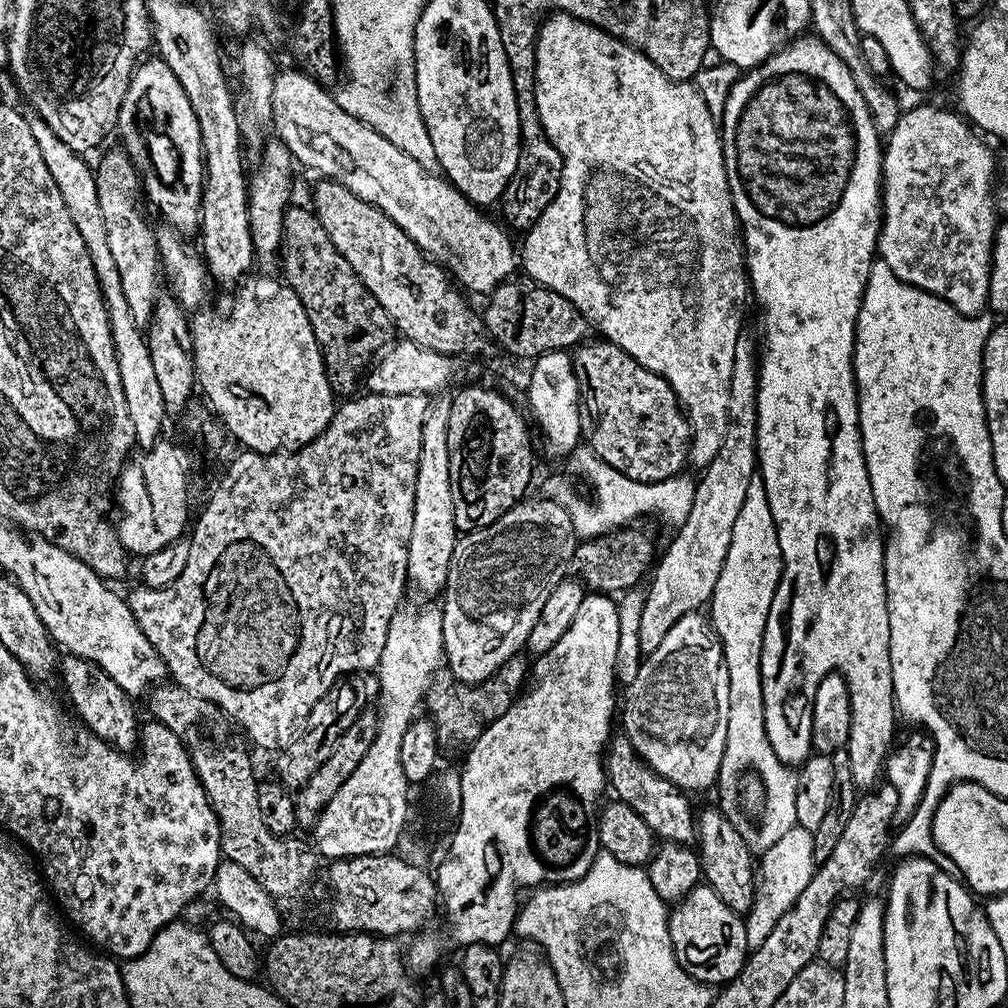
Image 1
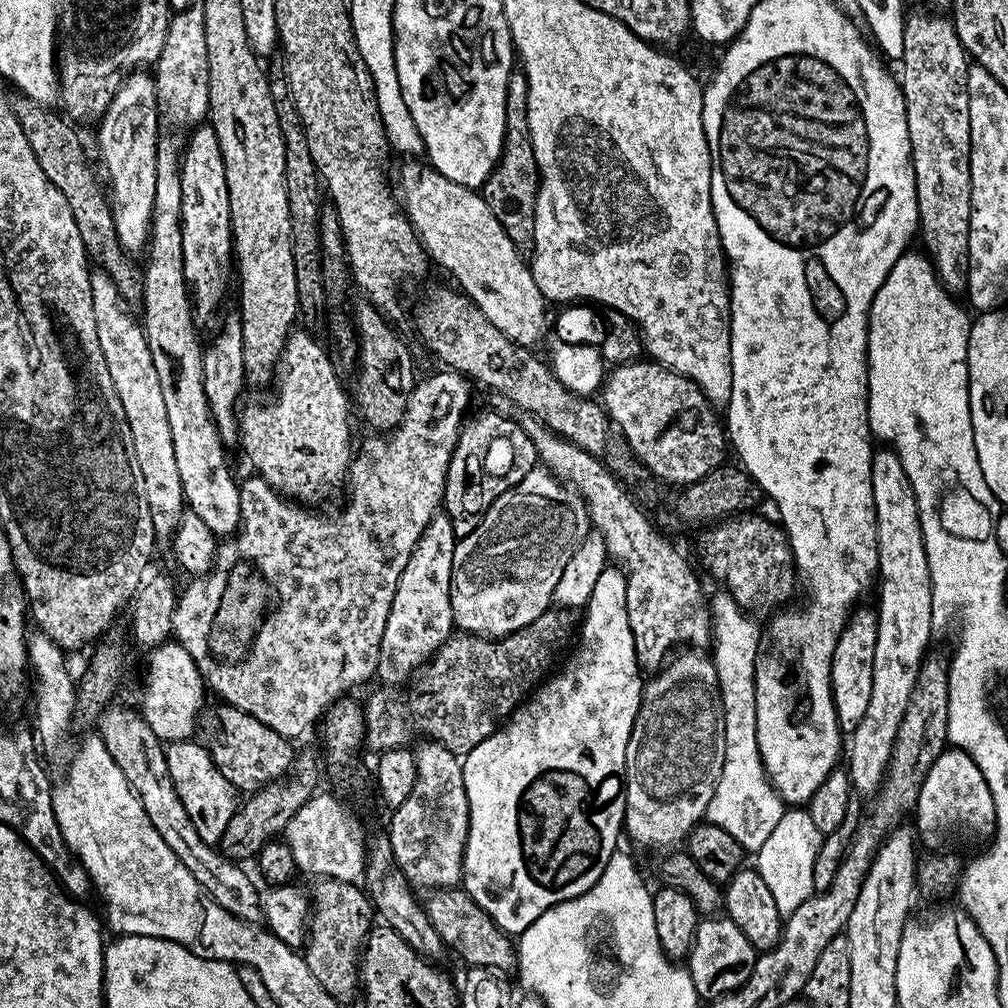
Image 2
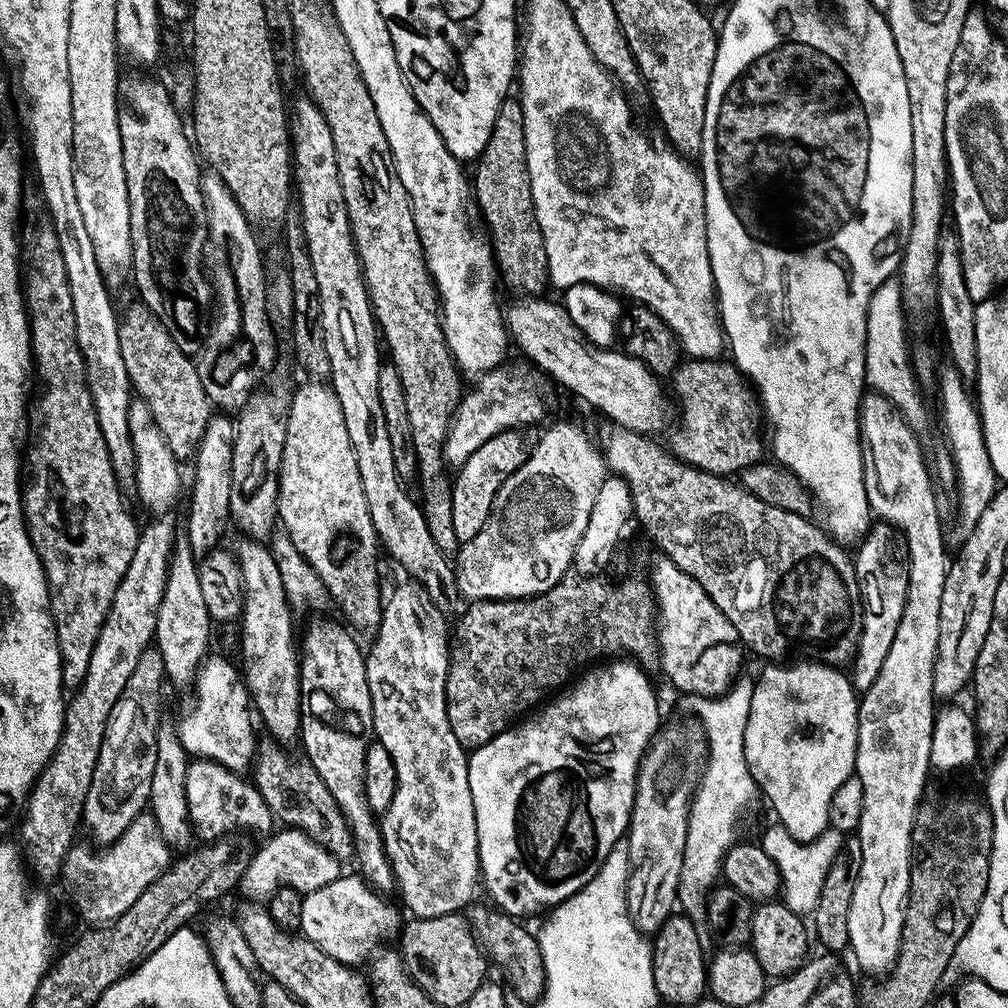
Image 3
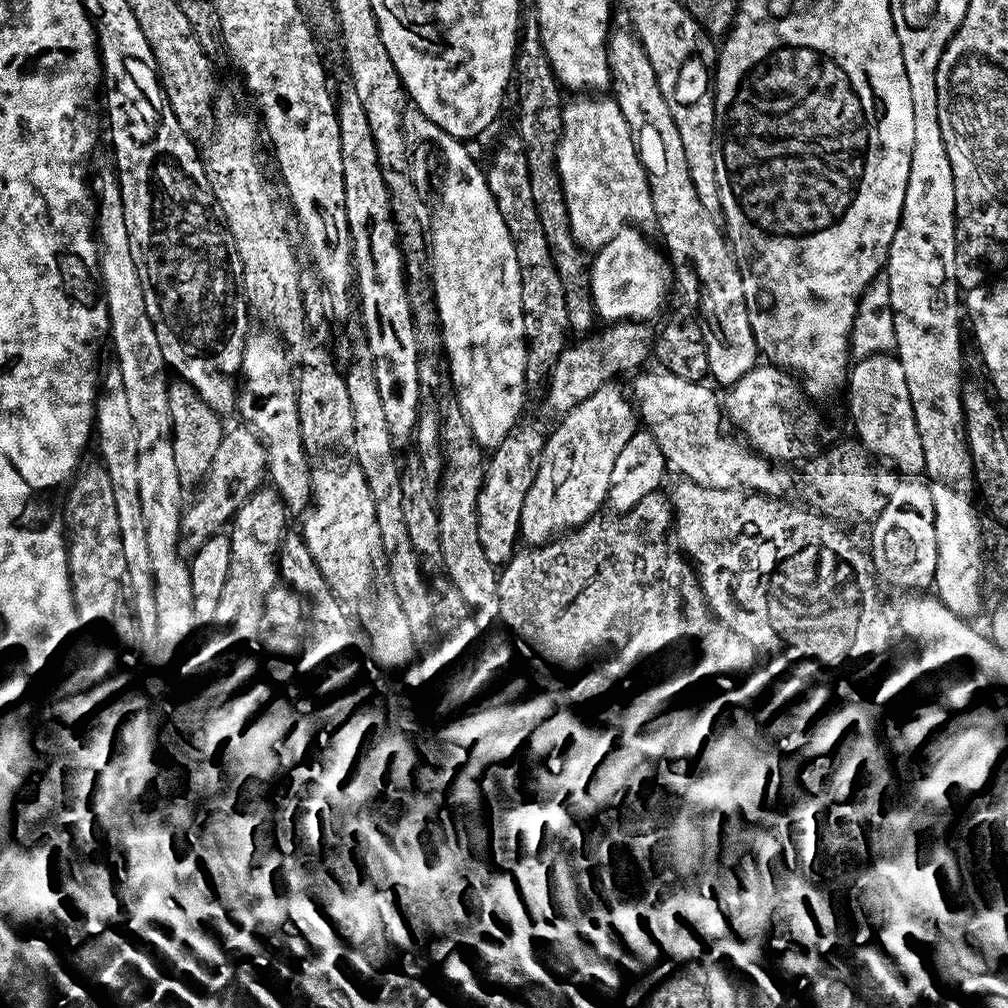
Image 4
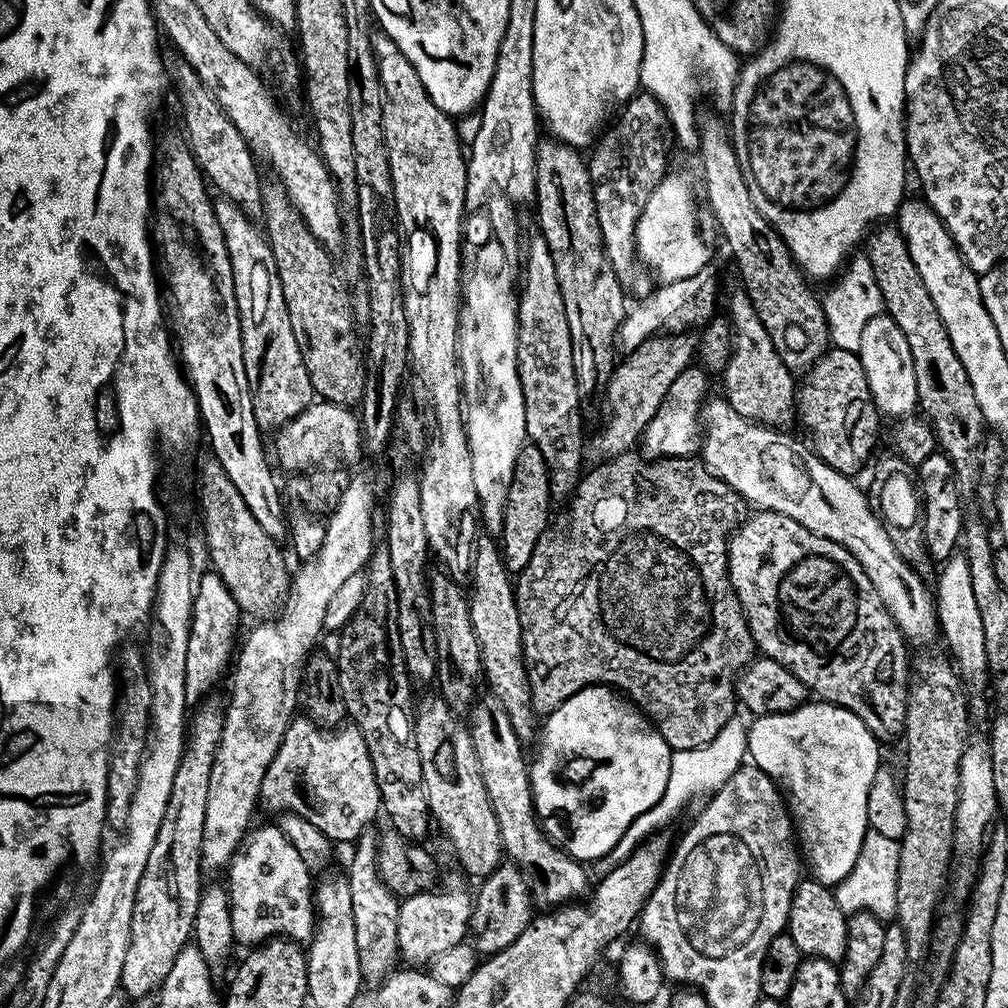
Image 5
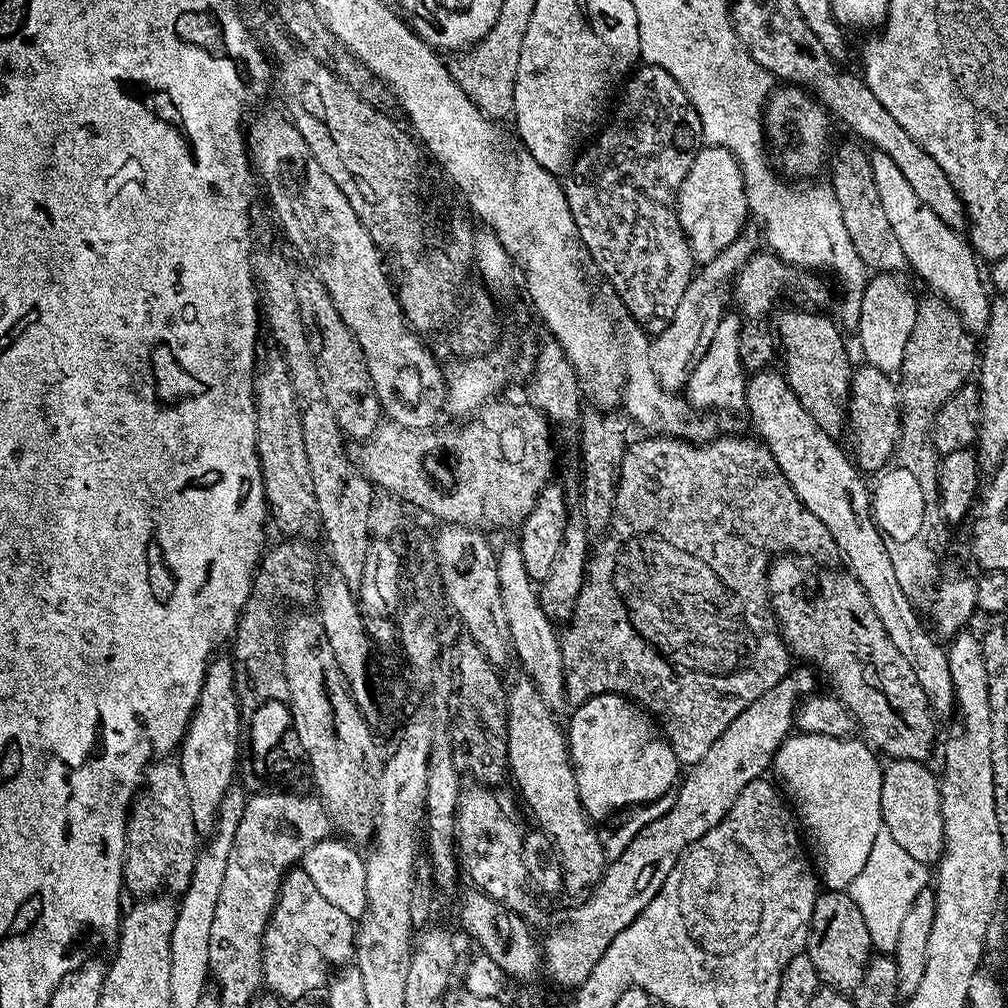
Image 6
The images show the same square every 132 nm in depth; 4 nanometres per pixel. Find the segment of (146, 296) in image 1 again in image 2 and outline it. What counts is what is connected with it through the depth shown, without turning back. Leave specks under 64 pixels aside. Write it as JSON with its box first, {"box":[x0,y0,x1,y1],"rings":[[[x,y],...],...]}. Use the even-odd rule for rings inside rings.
{"box":[99,70,162,254],"rings":[[[133,70],[123,77],[110,102],[110,106],[99,117],[100,124],[100,160],[104,163],[104,172],[108,175],[107,187],[110,189],[110,203],[114,226],[117,228],[117,240],[127,253],[139,254],[145,251],[150,239],[152,207],[154,206],[154,182],[156,181],[156,140],[162,135],[162,116],[158,111],[156,82],[153,73],[148,70]]]}

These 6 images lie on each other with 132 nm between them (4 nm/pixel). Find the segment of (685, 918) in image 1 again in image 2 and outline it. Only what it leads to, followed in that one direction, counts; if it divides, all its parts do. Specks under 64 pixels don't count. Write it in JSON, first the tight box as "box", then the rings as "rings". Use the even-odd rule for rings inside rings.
{"box":[686,914,758,1002],"rings":[[[712,914],[701,919],[696,927],[696,937],[686,957],[686,972],[690,977],[690,988],[701,996],[704,1002],[717,1000],[728,992],[738,990],[750,978],[756,965],[758,953],[754,945],[734,926],[727,915]]]}

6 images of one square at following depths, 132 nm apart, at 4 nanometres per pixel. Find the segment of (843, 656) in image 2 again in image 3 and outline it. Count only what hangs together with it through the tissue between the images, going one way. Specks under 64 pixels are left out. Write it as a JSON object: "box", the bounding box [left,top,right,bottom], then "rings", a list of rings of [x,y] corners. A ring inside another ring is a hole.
{"box":[850,523,908,694],"rings":[[[873,523],[856,550],[856,581],[860,587],[860,603],[864,613],[856,654],[850,665],[850,679],[857,693],[863,694],[870,690],[870,686],[874,686],[874,678],[882,674],[882,662],[886,662],[886,654],[890,654],[890,642],[894,642],[898,622],[902,622],[902,610],[908,593],[908,569],[902,538],[890,524]]]}

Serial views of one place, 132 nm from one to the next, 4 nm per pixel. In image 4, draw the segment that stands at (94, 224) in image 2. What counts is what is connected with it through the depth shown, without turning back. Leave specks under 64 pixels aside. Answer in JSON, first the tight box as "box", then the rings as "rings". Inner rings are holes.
{"box":[169,378,226,486],"rings":[[[176,378],[169,383],[170,422],[172,423],[172,441],[174,442],[174,463],[178,469],[180,483],[185,486],[199,485],[210,470],[210,462],[214,462],[214,453],[218,450],[218,442],[222,442],[226,431],[225,421],[190,386],[185,380]]]}

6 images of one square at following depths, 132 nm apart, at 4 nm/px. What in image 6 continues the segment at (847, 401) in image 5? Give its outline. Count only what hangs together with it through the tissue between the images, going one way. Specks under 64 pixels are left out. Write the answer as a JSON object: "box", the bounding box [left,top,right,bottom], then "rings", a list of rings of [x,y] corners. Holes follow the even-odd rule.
{"box":[850,367,902,473],"rings":[[[857,367],[852,377],[850,393],[850,432],[856,435],[854,460],[865,473],[879,473],[893,459],[897,440],[901,437],[902,397],[897,385],[884,376],[876,380],[875,367]]]}

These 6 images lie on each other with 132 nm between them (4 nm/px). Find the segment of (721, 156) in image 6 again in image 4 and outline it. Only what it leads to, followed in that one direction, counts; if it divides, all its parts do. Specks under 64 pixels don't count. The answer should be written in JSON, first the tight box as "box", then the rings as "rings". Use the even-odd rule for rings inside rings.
{"box":[589,226,672,324],"rings":[[[634,226],[623,228],[599,249],[589,267],[591,296],[597,317],[606,324],[623,320],[651,321],[661,308],[672,272],[671,261],[665,253],[656,250]]]}

